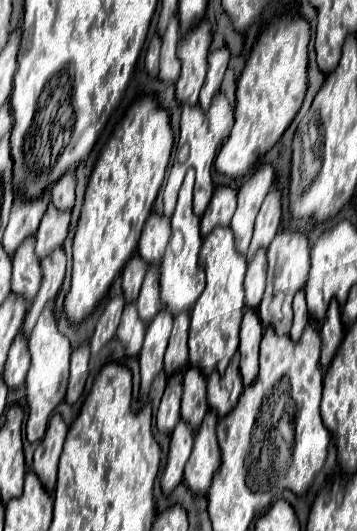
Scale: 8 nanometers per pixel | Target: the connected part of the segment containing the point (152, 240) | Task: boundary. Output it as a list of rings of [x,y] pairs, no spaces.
[[[152,212],[144,224],[138,242],[140,258],[144,258],[146,264],[160,264],[168,240],[170,240],[170,220],[166,216]]]

